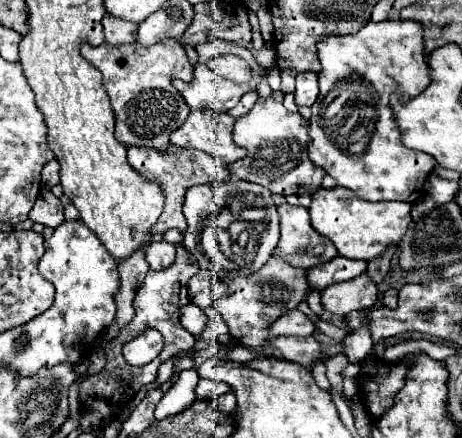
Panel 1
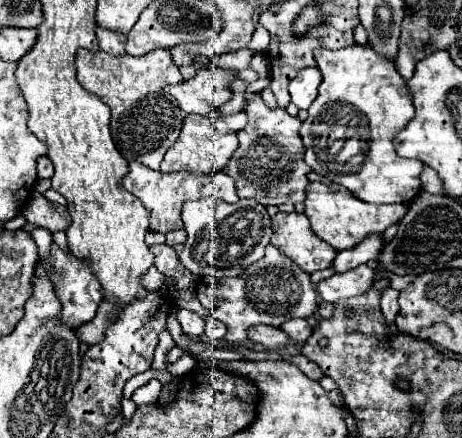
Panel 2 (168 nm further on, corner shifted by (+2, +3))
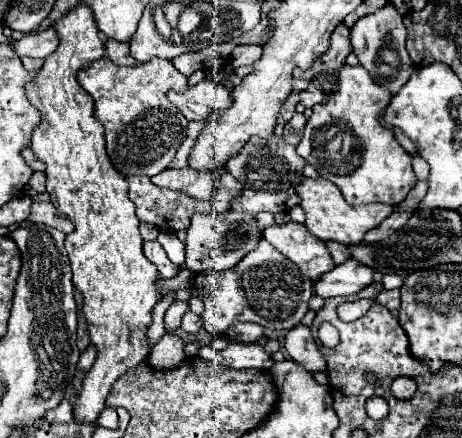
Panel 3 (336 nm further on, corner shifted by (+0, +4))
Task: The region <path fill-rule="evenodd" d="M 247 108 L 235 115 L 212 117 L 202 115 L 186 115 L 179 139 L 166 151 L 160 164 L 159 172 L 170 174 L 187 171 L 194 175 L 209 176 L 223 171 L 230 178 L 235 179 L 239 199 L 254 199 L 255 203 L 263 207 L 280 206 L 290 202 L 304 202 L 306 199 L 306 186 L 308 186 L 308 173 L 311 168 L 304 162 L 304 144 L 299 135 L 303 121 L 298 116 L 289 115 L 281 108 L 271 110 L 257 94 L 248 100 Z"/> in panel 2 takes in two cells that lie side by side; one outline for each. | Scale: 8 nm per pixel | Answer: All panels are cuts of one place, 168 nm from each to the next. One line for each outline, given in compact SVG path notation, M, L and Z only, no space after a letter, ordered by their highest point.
M260 94L248 101L244 109L248 124L238 132L238 147L223 173L235 179L239 199L254 199L255 203L267 208L287 202L304 202L309 182L306 176L311 168L304 162L305 149L299 135L303 121L298 116L289 115L284 109L271 110Z
M244 109L235 115L217 117L186 115L179 139L164 154L159 172L170 174L187 171L194 175L209 176L223 171L238 147L237 134L246 127L246 124L248 116Z

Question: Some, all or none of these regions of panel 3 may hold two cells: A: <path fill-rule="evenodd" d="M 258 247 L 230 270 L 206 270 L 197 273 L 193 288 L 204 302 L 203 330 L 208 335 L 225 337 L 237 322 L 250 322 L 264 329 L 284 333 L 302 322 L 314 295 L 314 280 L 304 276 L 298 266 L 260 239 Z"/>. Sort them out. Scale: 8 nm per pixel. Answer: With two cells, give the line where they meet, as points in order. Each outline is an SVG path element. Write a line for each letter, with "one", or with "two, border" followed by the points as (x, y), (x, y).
A: one

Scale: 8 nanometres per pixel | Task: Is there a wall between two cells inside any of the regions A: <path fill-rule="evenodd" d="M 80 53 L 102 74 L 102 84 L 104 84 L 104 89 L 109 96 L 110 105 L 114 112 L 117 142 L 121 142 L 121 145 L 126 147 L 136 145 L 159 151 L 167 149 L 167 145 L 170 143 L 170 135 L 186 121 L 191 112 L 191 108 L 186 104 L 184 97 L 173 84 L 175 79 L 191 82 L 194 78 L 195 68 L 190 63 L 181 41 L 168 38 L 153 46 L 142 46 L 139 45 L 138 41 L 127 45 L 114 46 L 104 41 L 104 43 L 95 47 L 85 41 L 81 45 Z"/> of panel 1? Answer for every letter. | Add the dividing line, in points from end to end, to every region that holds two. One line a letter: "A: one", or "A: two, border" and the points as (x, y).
A: one

